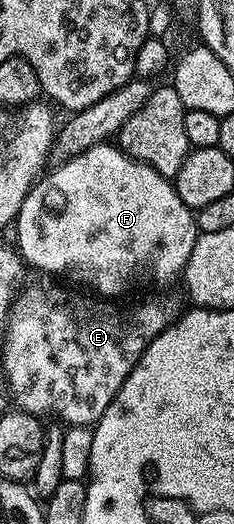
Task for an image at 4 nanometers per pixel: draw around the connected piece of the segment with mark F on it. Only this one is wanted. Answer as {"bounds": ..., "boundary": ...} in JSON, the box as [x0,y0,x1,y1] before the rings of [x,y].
{"bounds":[16,142,200,297],"boundary":[[[109,142],[96,145],[50,170],[54,171],[47,170],[35,182],[18,210],[16,250],[25,262],[27,259],[50,277],[67,275],[79,279],[102,297],[118,297],[145,271],[158,283],[166,283],[185,272],[188,257],[192,257],[192,245],[196,245],[200,232],[195,212],[180,201],[171,180],[148,165],[137,163]]]}

